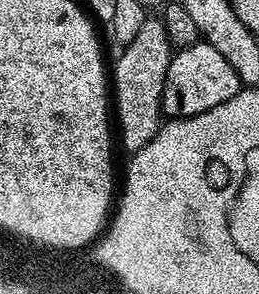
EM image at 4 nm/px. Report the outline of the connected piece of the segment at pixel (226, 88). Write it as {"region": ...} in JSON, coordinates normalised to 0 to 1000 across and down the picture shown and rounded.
{"region":[[[768,136],[749,156],[726,156],[703,170],[683,170],[653,211],[645,272],[629,286],[622,381],[641,405],[768,395],[768,381],[799,381],[815,367],[830,367],[846,354],[892,340],[892,327],[907,327],[934,299],[931,276],[907,245],[907,231],[892,231],[892,218],[876,218],[869,194],[846,177],[830,177],[830,163],[815,163],[807,143]]]}

